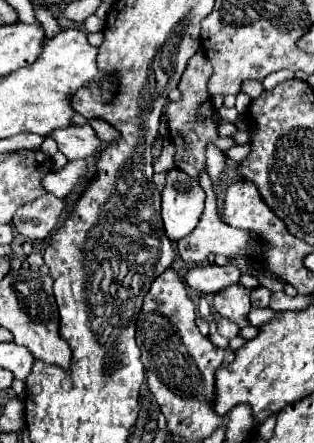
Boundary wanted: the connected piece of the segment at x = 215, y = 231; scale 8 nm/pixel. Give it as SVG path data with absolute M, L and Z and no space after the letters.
M202 171L198 175L198 179L200 179L202 189L208 193L208 199L206 199L204 215L202 215L198 227L192 231L192 235L186 235L184 239L176 241L176 251L182 257L182 261L186 261L186 263L202 263L212 253L214 255L234 255L234 253L238 253L244 247L258 247L260 241L254 235L250 235L248 231L242 231L242 229L234 229L230 225L224 225L220 221L220 215L218 215L218 209L216 209L216 197L214 197L214 191L212 191L212 183L210 183L208 171Z

